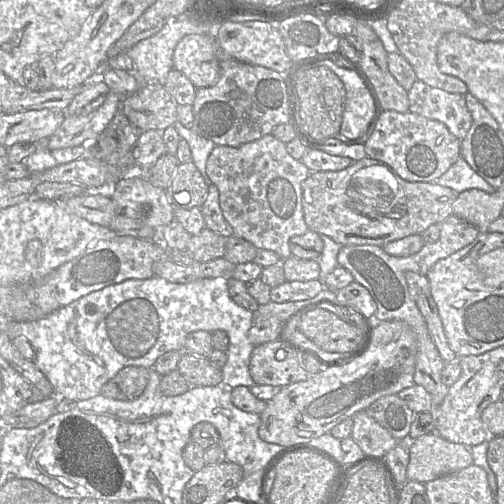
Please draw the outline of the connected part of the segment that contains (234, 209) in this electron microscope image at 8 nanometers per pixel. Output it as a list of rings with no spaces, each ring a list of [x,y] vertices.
[[[270,133],[238,147],[216,145],[208,156],[206,173],[218,188],[219,205],[233,229],[233,235],[249,241],[257,249],[275,252],[281,261],[291,256],[290,238],[308,230],[303,216],[301,185],[310,171],[301,160],[294,159],[288,153],[285,143]]]

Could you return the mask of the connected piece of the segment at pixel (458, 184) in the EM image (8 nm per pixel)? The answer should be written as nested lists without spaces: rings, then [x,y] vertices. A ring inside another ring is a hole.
[[[462,156],[435,182],[451,188],[457,194],[468,189],[479,189],[487,193],[495,191],[495,188],[478,175]]]

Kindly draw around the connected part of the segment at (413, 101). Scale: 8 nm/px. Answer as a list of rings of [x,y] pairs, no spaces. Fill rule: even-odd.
[[[417,79],[408,91],[409,111],[444,123],[460,141],[471,128],[473,119],[465,95],[433,88]]]

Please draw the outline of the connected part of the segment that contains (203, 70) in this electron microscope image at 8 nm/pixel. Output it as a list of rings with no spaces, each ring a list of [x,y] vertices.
[[[215,29],[213,33],[189,34],[184,36],[175,47],[173,68],[188,77],[197,89],[214,86],[221,77],[219,45],[215,37]]]

